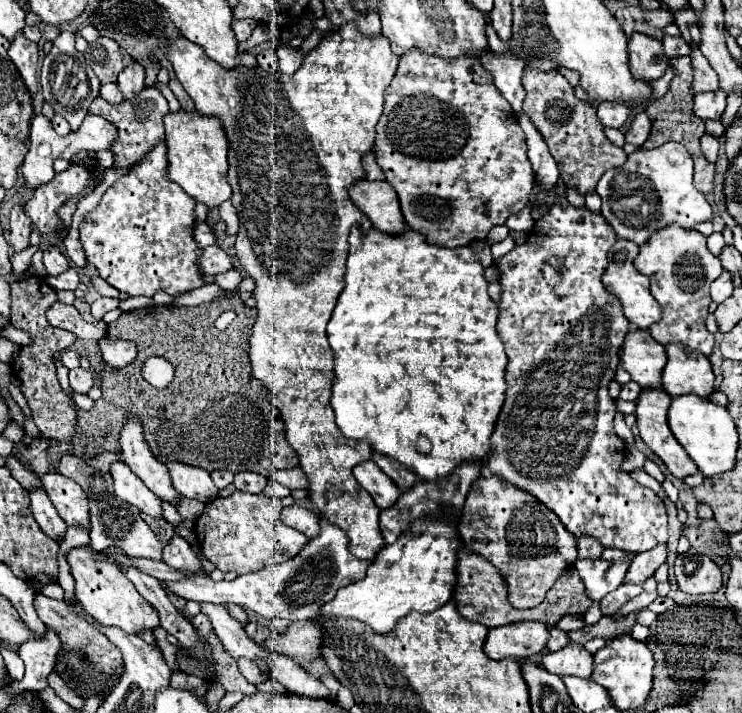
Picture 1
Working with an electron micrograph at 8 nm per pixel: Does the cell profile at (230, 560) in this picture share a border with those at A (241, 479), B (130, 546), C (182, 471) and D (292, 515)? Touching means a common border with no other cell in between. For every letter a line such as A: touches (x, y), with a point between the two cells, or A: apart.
A: touches (249, 491)
B: apart
C: touches (211, 498)
D: touches (291, 526)

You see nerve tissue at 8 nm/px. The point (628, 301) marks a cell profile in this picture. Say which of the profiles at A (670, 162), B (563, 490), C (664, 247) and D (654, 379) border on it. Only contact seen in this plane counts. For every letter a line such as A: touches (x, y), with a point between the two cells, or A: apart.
A: touches (630, 240)
B: touches (609, 291)
C: touches (649, 289)
D: touches (639, 327)

